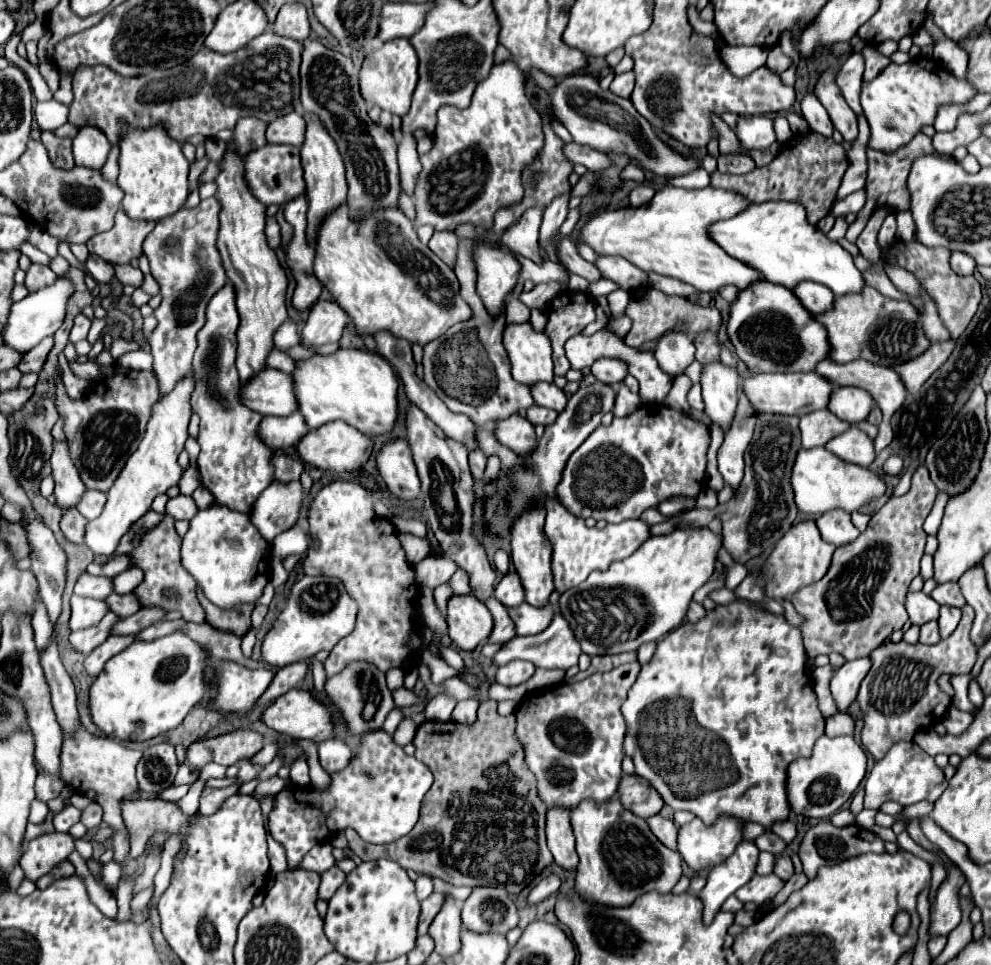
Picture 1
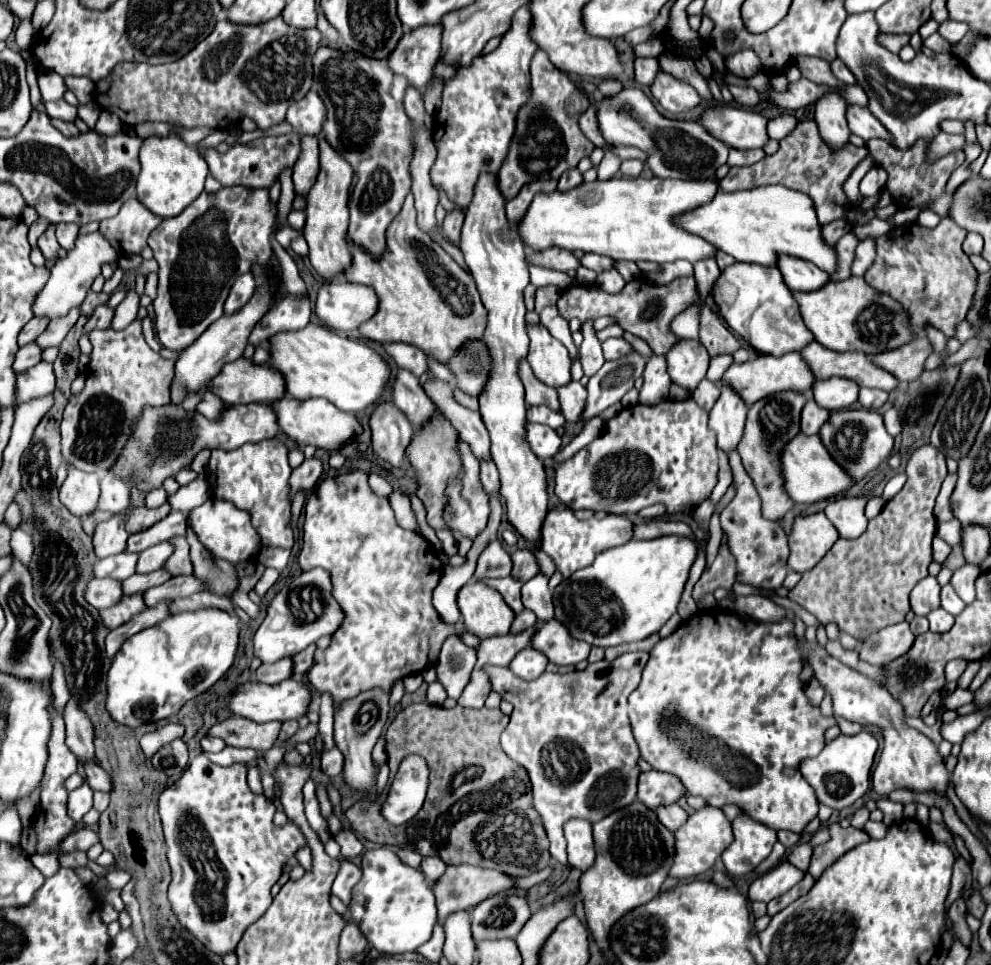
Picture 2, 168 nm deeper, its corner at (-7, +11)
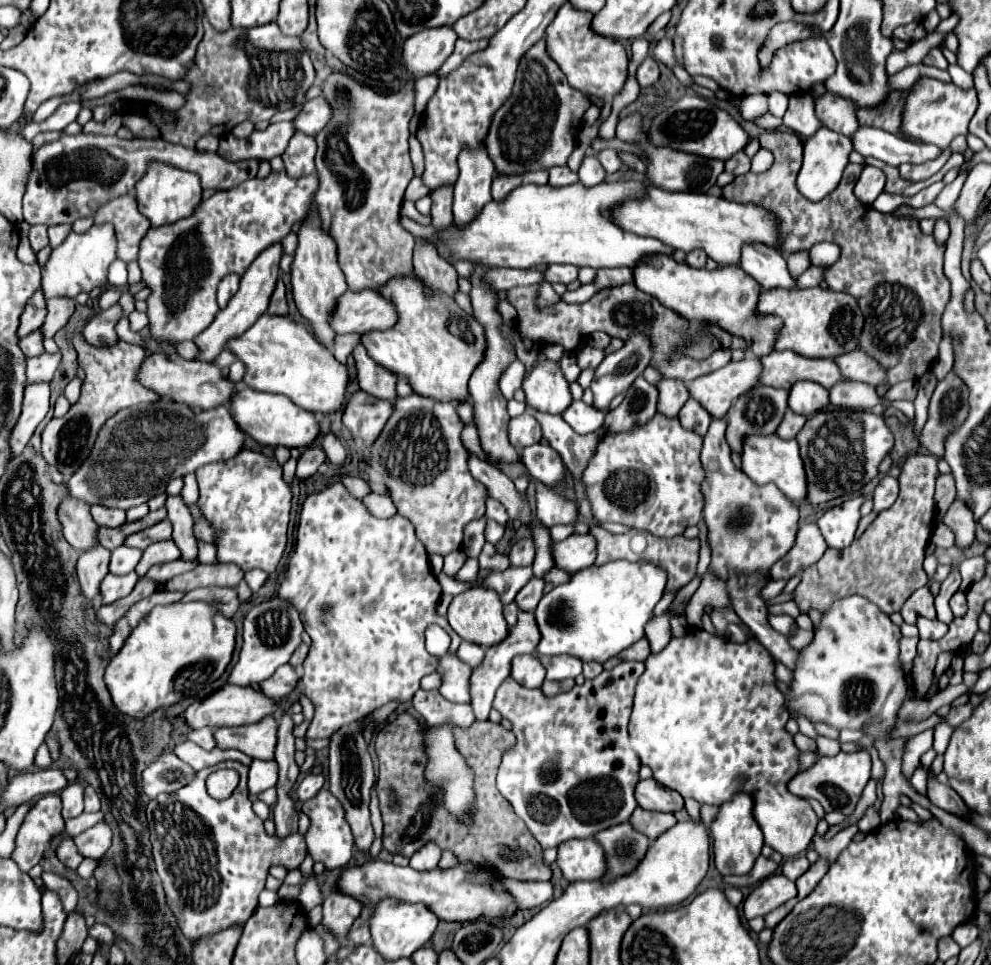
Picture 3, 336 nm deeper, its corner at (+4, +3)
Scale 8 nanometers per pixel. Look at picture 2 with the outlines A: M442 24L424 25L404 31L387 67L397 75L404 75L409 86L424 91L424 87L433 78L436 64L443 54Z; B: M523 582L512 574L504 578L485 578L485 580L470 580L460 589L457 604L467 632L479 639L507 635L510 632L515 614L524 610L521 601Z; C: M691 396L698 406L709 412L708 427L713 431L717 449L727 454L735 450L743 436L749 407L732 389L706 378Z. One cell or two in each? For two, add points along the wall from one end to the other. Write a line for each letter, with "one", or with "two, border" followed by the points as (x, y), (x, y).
A: one
B: two, border (483, 582), (495, 588), (515, 613)
C: two, border (719, 384), (720, 394), (708, 411)

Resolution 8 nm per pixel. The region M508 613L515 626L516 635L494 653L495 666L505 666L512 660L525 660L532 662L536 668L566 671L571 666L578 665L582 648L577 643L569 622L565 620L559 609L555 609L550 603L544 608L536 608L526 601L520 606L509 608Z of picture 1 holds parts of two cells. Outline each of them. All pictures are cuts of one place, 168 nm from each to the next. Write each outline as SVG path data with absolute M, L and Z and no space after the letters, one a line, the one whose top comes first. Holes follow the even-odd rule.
M527 601L508 609L510 620L515 626L516 636L529 636L542 632L551 624L555 608L549 603L544 608L531 606Z
M555 609L551 624L546 626L542 632L522 637L515 635L511 640L502 644L497 653L494 653L493 662L495 662L495 666L501 667L512 660L525 660L532 662L536 668L563 669L566 671L571 666L578 665L580 654L582 654L582 648L577 643L569 622L565 620L559 609Z

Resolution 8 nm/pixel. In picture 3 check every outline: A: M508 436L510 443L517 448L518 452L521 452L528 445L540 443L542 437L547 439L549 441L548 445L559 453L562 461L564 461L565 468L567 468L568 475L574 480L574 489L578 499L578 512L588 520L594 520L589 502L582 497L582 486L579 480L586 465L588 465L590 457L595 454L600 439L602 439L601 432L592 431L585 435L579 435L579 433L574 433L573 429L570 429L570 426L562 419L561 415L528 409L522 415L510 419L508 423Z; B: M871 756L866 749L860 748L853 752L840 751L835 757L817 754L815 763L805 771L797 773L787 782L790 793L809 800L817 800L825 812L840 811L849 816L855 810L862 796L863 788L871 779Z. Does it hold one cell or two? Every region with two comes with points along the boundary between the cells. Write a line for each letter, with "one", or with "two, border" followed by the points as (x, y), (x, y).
A: two, border (529, 409), (541, 427), (542, 436)
B: one

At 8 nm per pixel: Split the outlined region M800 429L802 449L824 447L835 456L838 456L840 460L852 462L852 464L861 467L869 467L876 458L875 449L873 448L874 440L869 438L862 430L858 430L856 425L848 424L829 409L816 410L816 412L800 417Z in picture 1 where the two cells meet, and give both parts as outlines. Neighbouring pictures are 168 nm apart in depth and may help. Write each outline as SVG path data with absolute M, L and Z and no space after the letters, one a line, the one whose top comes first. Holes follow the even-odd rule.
M829 409L816 410L802 416L800 417L802 449L825 447L829 440L848 431L851 425Z
M851 425L848 431L829 440L824 448L838 456L840 460L869 467L876 458L873 442L874 440L862 430L858 430L856 425Z

